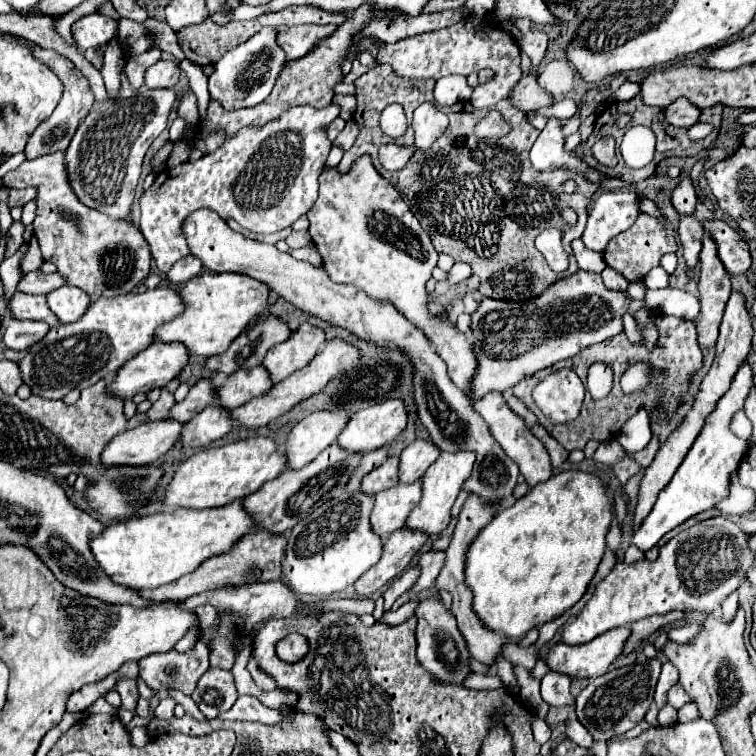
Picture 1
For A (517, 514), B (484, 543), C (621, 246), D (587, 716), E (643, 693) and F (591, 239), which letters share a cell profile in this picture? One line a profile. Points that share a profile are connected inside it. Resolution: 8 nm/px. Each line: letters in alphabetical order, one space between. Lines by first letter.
A B
C
D E
F

